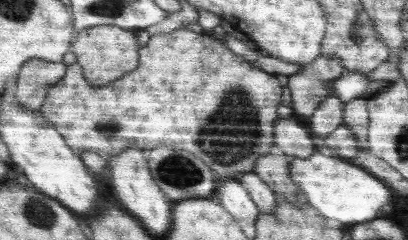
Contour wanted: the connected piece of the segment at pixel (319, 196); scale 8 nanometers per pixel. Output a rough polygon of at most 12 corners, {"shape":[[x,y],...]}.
{"shape":[[295,158],[294,185],[320,215],[374,219],[392,189],[354,163]]}

